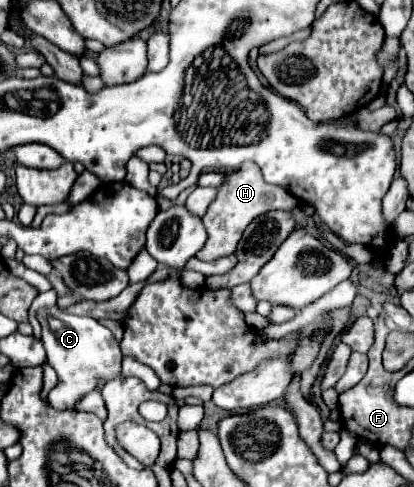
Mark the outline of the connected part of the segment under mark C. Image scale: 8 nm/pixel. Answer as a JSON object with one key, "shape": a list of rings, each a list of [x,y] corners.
{"shape":[[[58,305],[48,309],[40,309],[36,319],[42,325],[42,337],[48,363],[60,377],[60,383],[50,391],[48,399],[54,409],[72,409],[86,393],[94,391],[98,381],[110,381],[120,375],[122,351],[110,329],[106,329],[100,321],[92,317],[70,315]]]}

